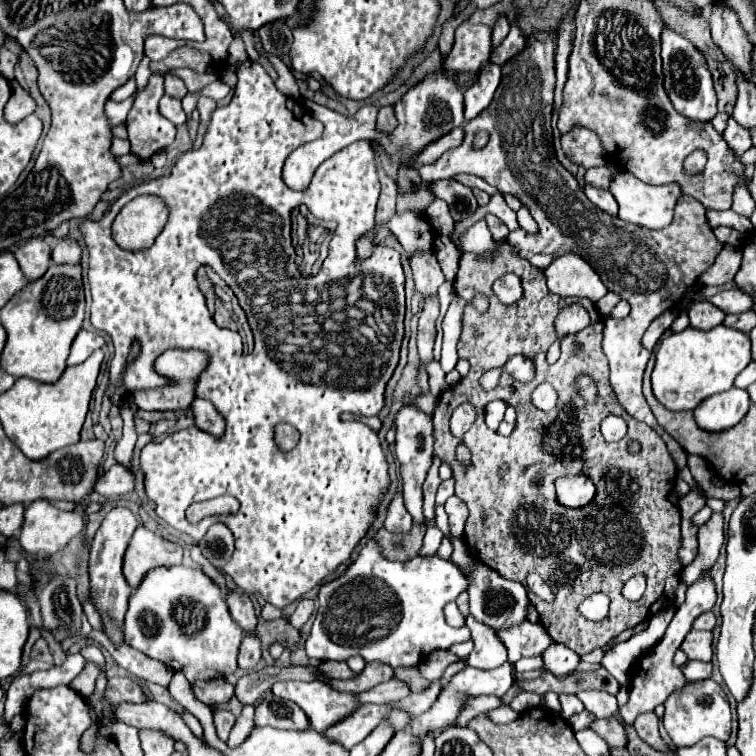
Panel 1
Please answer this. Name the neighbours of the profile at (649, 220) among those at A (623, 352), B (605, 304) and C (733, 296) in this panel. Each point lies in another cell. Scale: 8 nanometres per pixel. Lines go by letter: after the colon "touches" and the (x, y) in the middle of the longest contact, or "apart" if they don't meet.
A: touches (647, 227)
B: apart
C: apart

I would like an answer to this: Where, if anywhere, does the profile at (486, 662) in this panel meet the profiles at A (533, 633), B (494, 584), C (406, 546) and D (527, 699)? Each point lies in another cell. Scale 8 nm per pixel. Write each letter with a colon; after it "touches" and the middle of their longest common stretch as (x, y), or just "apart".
A: touches (502, 643)
B: touches (482, 622)
C: apart
D: apart

